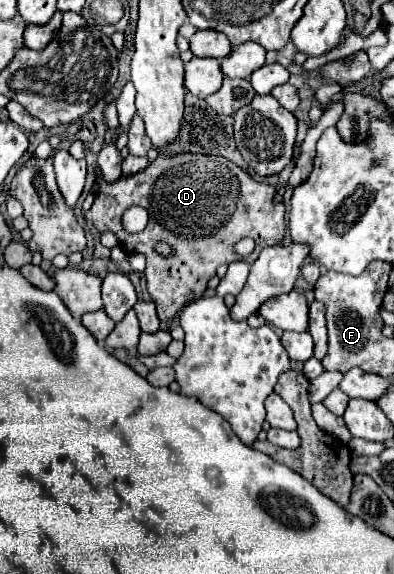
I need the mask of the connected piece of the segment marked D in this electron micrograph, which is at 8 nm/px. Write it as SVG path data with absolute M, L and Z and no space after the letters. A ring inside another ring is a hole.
M159 154L157 160L153 160L145 170L133 174L133 176L123 176L119 182L103 182L103 176L97 172L95 174L97 184L99 184L99 194L95 196L95 202L91 210L87 212L87 220L93 222L93 226L99 232L113 232L119 238L119 246L125 252L141 252L147 256L147 270L145 270L145 280L147 280L147 290L153 302L157 304L157 314L161 322L169 322L187 302L203 296L207 282L215 276L217 266L221 264L231 264L241 260L235 252L233 246L237 240L249 236L255 240L257 248L253 250L251 256L243 258L247 264L253 264L263 250L263 246L277 246L285 238L285 204L275 202L277 188L265 182L259 182L251 178L243 168L233 164L227 158L219 156L207 156L207 154ZM131 206L141 206L149 212L149 224L143 232L129 234L123 224L121 216L127 208ZM157 242L167 242L169 246L175 248L175 254L171 258L161 258L153 246Z

